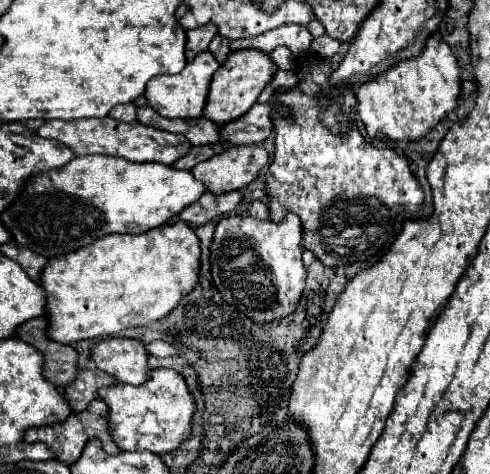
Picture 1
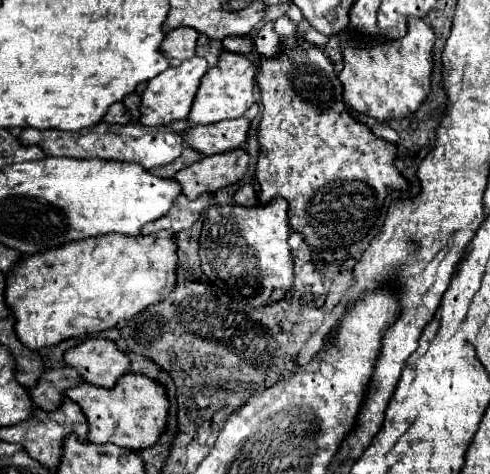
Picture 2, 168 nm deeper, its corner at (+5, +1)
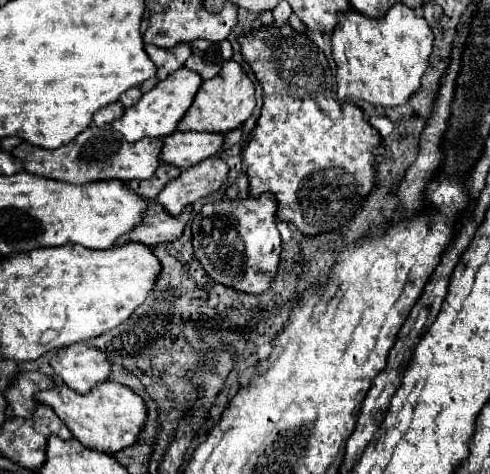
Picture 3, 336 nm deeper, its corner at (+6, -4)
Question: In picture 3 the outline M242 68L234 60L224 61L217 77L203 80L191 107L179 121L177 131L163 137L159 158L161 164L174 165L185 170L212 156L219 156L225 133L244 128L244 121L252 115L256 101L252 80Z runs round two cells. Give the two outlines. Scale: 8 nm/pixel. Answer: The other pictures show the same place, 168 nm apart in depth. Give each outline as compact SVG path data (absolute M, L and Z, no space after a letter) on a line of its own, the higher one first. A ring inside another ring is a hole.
M234 60L224 61L217 77L203 80L191 107L188 108L185 117L179 121L177 130L225 134L232 130L244 128L244 121L252 115L256 101L252 80L242 68Z
M174 131L163 137L161 164L188 169L205 159L221 154L225 134Z

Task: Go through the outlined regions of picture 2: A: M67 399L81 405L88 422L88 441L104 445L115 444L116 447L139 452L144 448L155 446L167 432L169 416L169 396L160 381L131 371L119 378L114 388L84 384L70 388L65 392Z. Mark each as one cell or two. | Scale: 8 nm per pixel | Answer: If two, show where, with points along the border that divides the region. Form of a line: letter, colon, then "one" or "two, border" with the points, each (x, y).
A: one

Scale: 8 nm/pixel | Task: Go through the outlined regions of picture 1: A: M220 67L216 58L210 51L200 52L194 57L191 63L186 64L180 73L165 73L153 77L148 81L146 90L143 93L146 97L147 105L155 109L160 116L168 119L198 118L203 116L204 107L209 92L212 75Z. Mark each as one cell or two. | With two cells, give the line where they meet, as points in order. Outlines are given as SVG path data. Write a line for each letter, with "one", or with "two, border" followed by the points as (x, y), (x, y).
A: one

